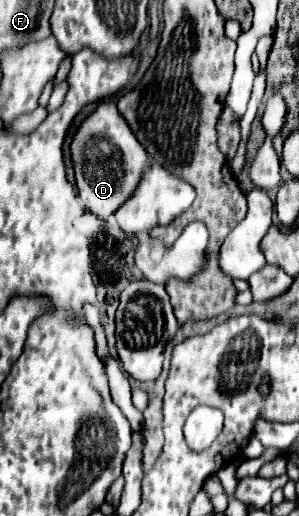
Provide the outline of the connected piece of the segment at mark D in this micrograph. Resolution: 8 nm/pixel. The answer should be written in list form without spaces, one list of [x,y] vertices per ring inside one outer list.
[[[113,102],[99,104],[97,110],[81,124],[71,142],[71,156],[79,198],[99,218],[111,216],[121,204],[125,204],[133,196],[145,168],[149,168],[151,164],[145,148],[133,136],[131,128],[125,124]]]

